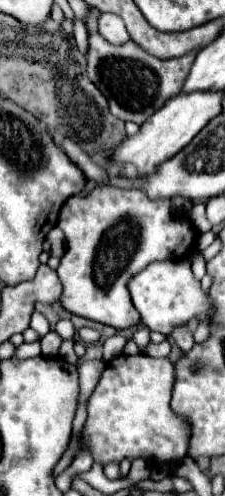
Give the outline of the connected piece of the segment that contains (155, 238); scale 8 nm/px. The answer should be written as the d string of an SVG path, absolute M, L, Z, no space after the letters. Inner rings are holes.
M99 186L93 188L87 196L71 196L61 208L57 226L65 234L65 254L57 268L57 274L63 284L63 308L71 314L113 326L117 330L125 330L141 322L141 314L133 308L127 280L131 280L151 262L175 258L181 260L193 256L197 244L197 230L193 230L189 218L175 212L171 200L149 200L145 192L123 190L115 186Z

